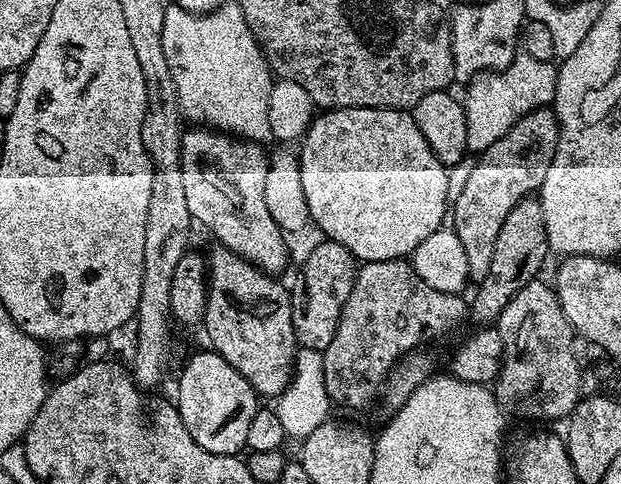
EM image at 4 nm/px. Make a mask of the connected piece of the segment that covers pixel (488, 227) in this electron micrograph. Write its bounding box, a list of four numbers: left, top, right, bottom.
[452,107,558,282]

